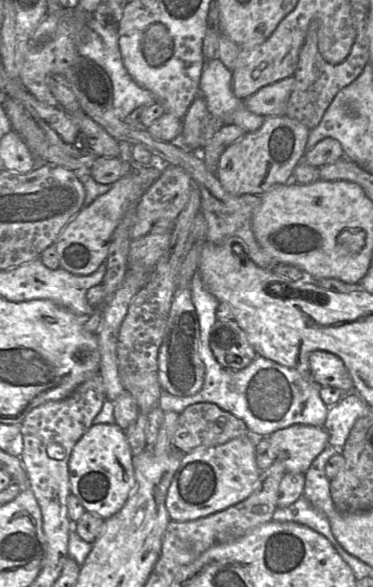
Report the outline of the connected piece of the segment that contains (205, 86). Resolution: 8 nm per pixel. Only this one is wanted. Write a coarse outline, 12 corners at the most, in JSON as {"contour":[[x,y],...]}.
{"contour":[[218,58],[206,61],[200,95],[223,124],[246,132],[266,117],[250,112]]}

